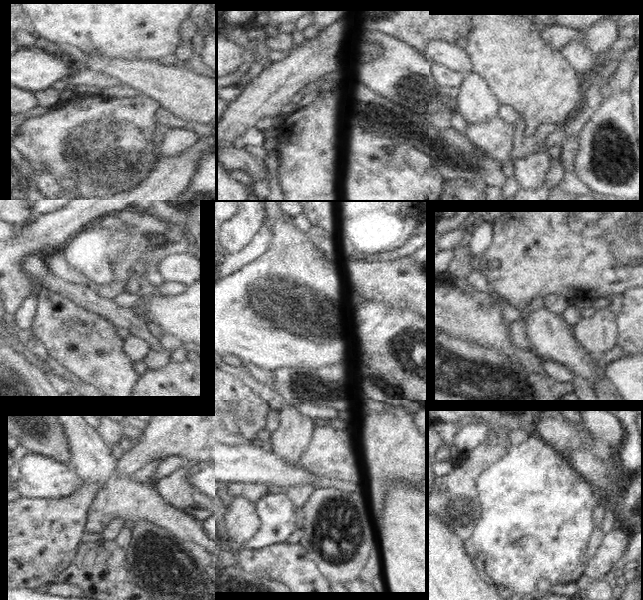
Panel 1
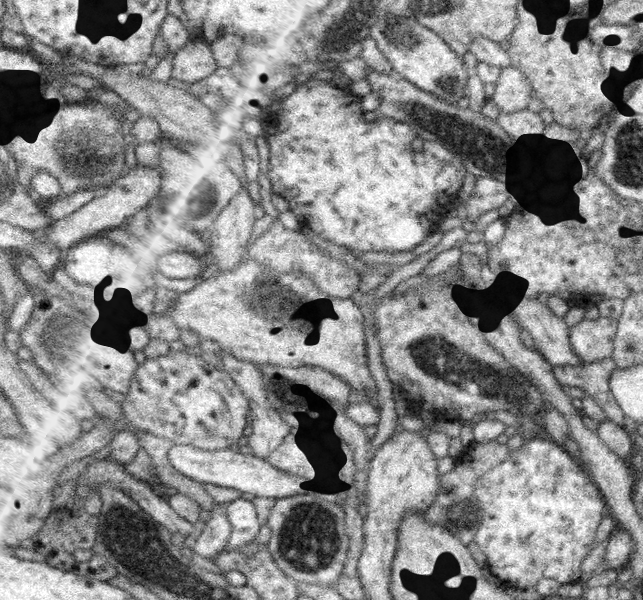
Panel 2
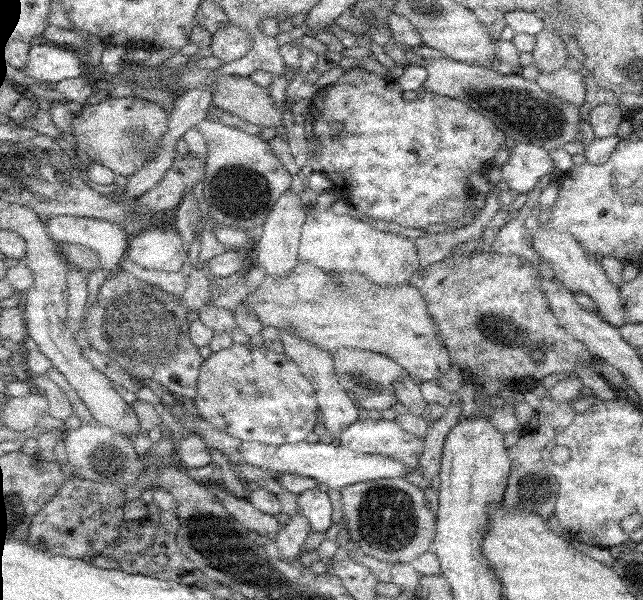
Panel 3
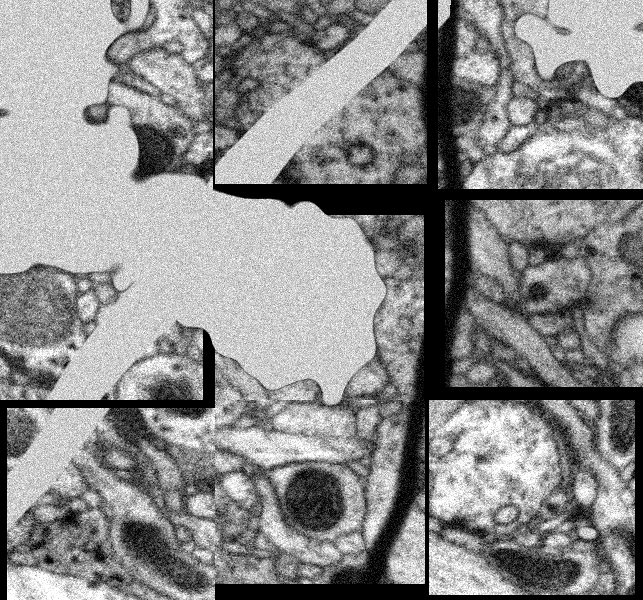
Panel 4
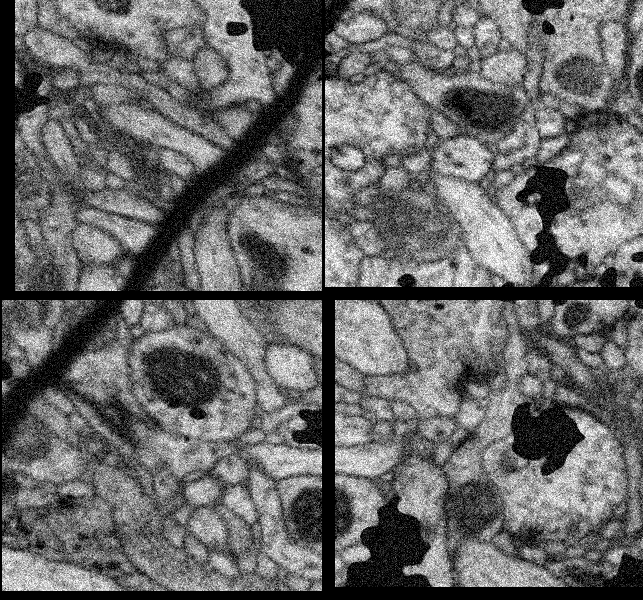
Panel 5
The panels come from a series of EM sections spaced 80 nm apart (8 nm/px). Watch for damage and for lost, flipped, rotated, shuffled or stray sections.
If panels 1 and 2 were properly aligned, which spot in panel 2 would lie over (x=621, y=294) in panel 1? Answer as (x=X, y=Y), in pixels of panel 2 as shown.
(x=623, y=300)

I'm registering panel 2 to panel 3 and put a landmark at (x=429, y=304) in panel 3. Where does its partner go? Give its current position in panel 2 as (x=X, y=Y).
(x=371, y=326)

